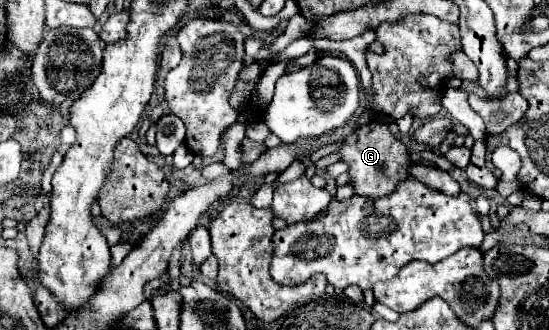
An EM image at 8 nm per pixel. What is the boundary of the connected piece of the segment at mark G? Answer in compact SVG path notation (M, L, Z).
M369 122L367 126L349 134L343 140L343 148L339 150L339 154L343 156L345 162L349 162L349 176L351 176L351 184L355 186L355 192L361 196L373 196L373 198L391 194L397 182L409 176L407 168L413 162L407 154L405 144L399 138L395 138L389 132L389 126L383 122Z

